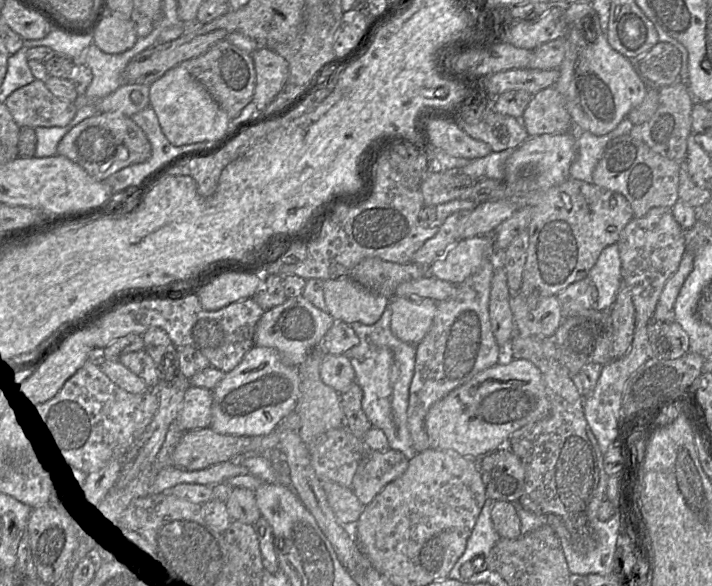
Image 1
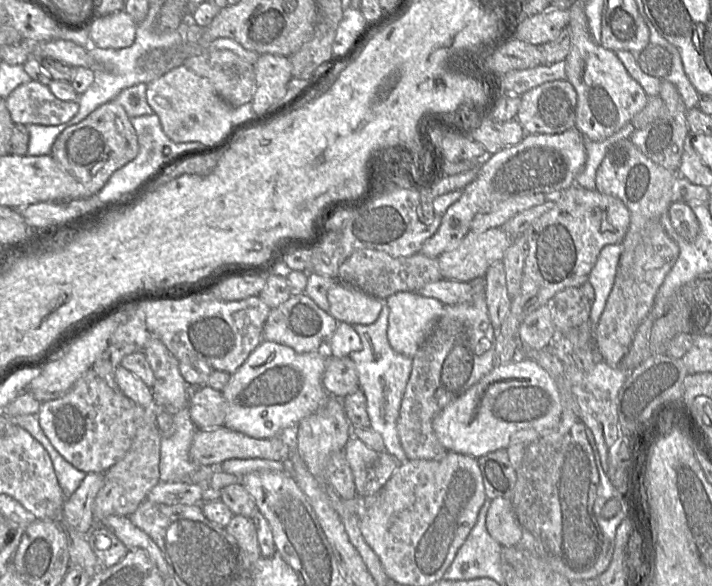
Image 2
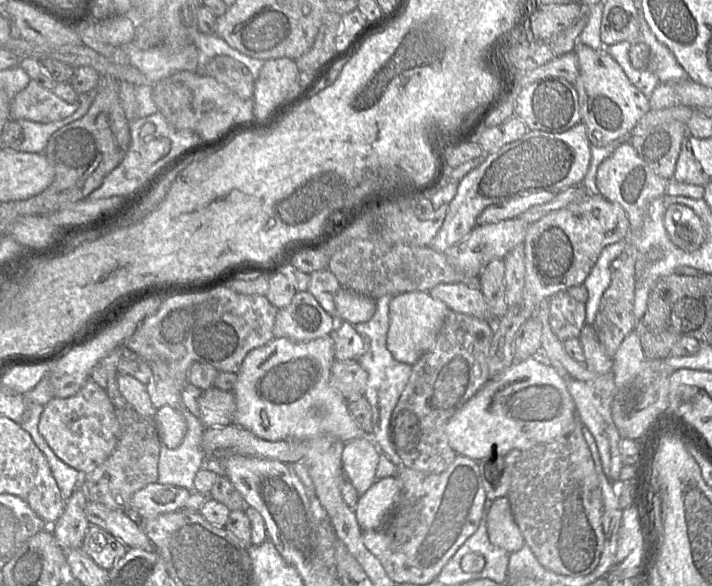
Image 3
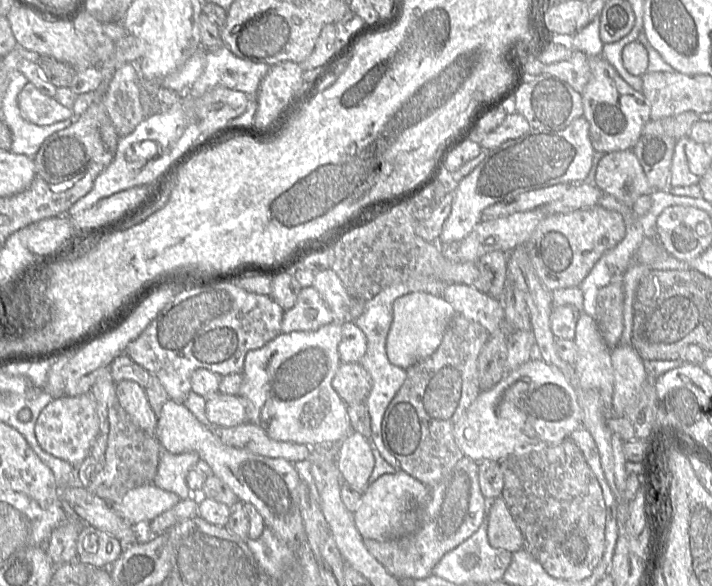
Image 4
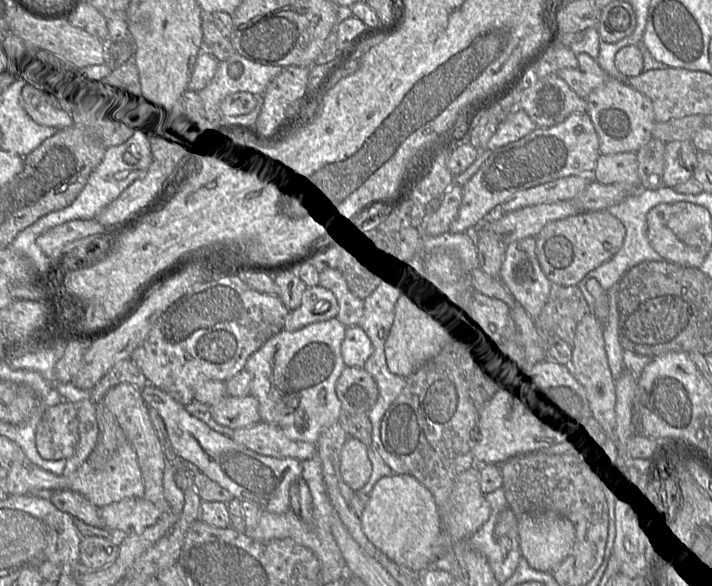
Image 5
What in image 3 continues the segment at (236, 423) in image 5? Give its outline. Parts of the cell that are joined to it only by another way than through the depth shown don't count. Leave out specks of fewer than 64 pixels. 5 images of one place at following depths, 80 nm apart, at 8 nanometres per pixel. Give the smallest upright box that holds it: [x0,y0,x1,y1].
[198,387,236,428]

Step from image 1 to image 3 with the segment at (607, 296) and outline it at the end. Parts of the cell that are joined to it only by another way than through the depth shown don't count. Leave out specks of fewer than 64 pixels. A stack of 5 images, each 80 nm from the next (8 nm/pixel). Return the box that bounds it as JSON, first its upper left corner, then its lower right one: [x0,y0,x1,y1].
[583,240,625,324]

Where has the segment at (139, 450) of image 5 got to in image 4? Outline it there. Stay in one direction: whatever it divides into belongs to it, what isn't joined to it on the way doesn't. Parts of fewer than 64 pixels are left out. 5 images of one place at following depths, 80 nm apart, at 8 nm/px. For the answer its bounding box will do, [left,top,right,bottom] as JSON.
[116,380,157,436]

